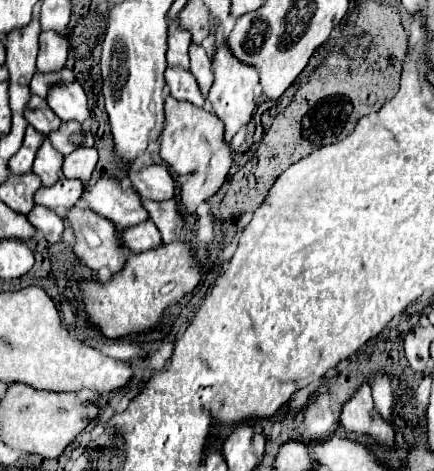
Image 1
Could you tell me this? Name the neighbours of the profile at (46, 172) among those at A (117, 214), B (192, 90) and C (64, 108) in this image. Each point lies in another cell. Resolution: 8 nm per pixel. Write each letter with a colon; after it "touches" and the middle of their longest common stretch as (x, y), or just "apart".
A: apart
B: apart
C: apart

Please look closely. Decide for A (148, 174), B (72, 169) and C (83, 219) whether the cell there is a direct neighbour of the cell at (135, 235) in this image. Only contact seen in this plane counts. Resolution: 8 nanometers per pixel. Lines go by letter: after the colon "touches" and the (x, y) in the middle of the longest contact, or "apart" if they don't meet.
A: apart
B: apart
C: touches (121, 240)

